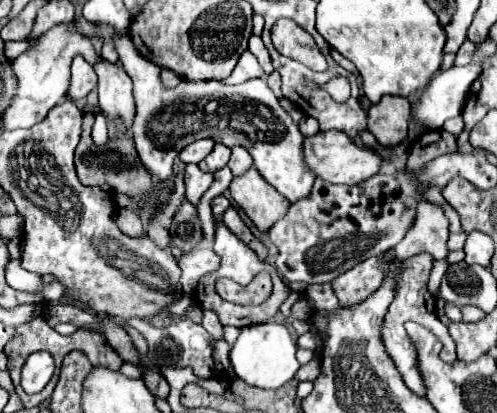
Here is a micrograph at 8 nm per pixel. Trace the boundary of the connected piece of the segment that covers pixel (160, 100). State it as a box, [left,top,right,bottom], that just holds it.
[97,24,315,202]

